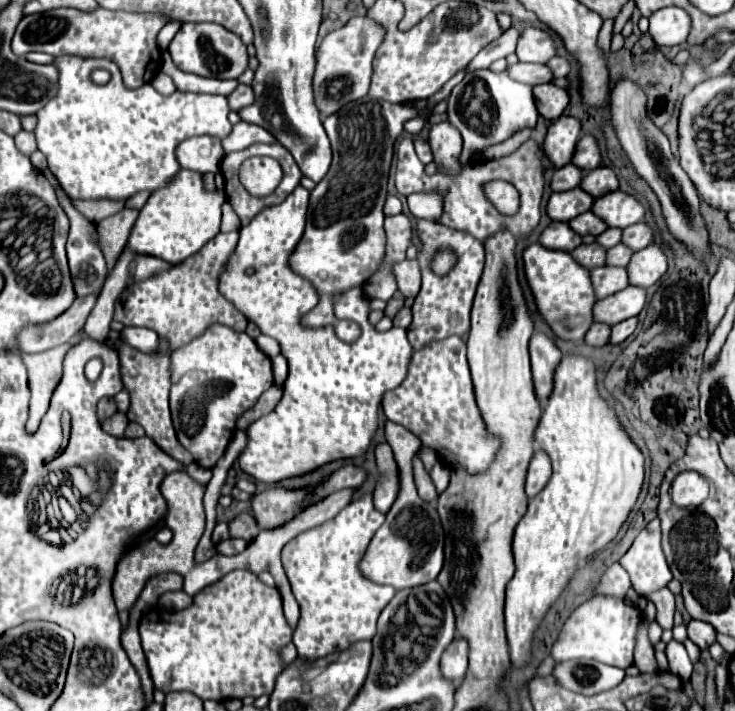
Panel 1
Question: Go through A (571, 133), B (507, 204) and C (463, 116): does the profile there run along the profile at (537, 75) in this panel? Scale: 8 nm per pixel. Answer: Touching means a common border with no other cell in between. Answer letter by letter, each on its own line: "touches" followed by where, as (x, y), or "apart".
A: apart
B: apart
C: touches (516, 80)

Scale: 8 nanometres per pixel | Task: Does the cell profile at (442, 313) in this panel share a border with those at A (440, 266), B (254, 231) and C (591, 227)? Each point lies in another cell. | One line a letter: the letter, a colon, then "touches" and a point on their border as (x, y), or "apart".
A: touches (433, 255)
B: touches (408, 340)
C: apart

